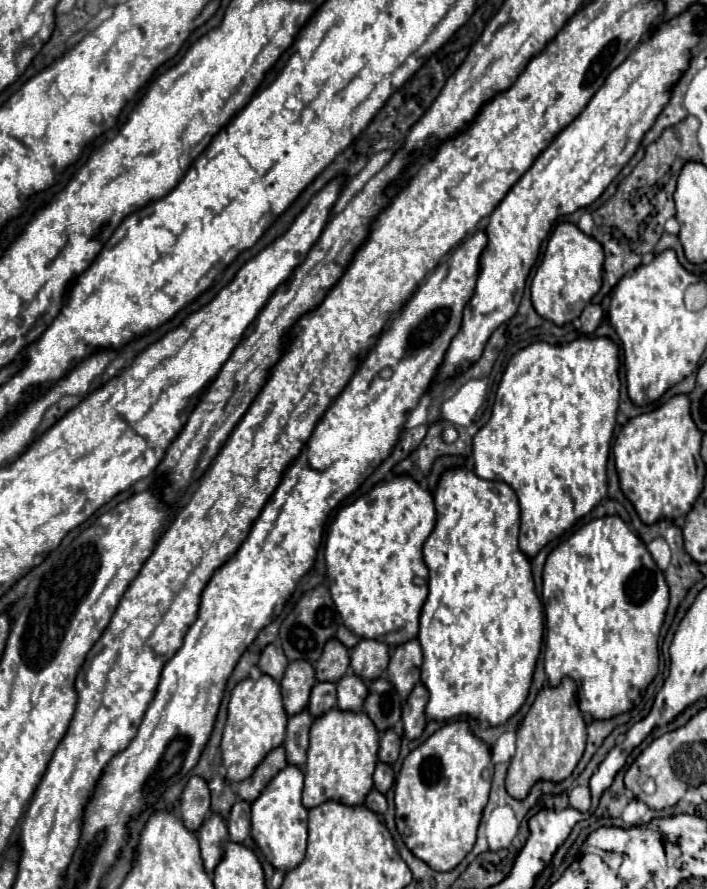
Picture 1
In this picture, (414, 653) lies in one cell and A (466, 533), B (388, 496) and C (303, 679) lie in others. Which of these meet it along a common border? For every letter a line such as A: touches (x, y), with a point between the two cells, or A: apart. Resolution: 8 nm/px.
A: touches (422, 658)
B: touches (403, 643)
C: apart

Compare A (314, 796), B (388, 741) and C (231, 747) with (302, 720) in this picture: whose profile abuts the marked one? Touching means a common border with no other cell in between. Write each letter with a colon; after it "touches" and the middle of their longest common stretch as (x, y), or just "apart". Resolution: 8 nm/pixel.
A: touches (308, 744)
B: apart
C: touches (285, 731)

